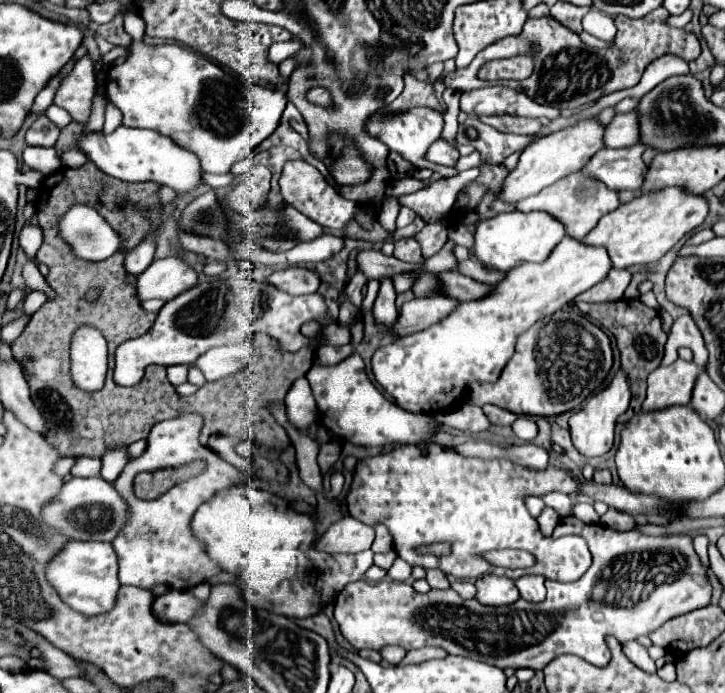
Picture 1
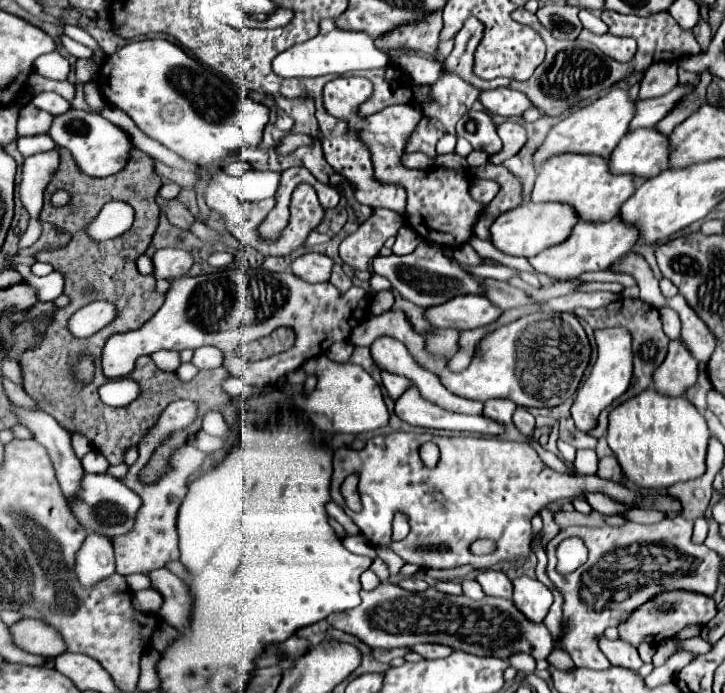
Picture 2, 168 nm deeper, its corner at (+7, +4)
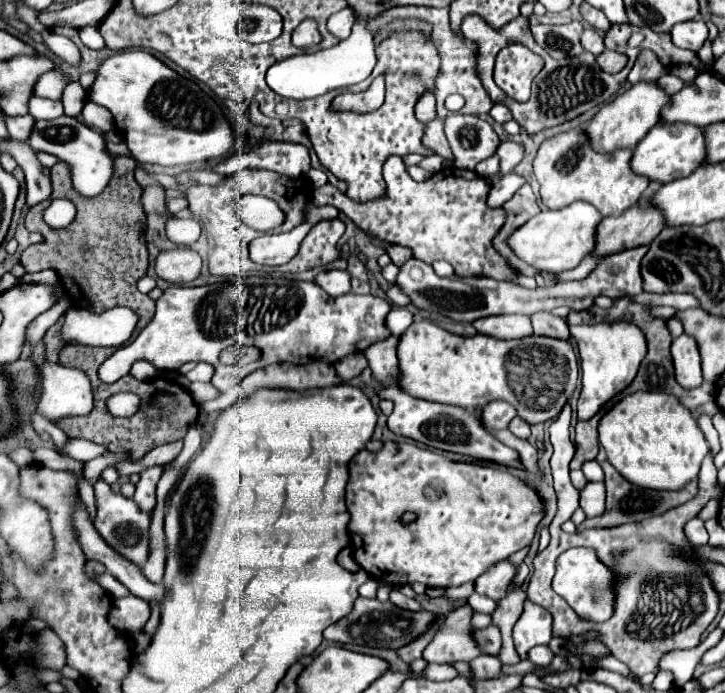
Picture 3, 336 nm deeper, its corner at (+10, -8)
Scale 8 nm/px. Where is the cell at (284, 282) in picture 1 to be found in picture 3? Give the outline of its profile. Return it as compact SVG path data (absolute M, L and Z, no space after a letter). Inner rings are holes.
M325 270L315 278L315 282L331 296L339 296L351 290L351 276L347 270Z

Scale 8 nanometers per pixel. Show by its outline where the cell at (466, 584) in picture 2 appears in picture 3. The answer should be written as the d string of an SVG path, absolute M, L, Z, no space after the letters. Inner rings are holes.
M477 592L469 598L469 604L471 604L477 612L483 612L483 614L493 614L493 610L497 608L497 602L493 602L491 598L481 596L481 594L477 594Z

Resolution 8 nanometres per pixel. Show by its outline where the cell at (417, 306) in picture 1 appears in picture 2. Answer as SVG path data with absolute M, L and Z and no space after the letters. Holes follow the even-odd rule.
M474 294L456 296L444 304L424 308L424 318L430 322L430 326L460 328L460 330L486 326L494 322L500 314L502 314L500 308L496 308L494 304L488 304L484 296L474 296Z

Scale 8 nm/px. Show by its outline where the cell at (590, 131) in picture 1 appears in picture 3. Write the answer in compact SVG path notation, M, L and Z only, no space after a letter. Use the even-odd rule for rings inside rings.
M639 82L633 84L629 90L619 94L613 102L603 106L591 122L587 122L585 132L593 146L599 152L613 152L617 148L635 148L645 134L661 124L661 110L671 104L671 96L657 84L657 82Z

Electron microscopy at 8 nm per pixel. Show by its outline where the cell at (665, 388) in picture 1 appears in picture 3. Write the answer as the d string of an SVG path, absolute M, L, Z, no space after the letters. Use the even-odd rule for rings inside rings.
M689 334L677 336L671 344L671 356L673 356L673 364L675 364L677 382L683 388L697 388L703 382L701 354L697 348L697 340Z

